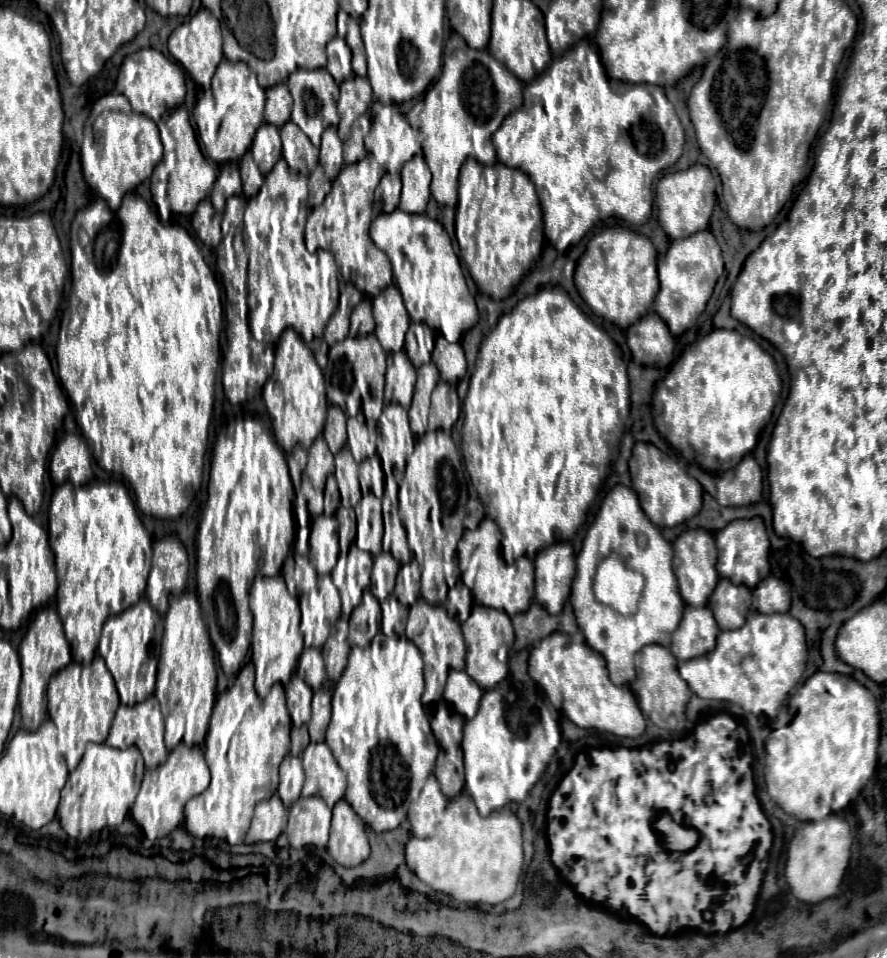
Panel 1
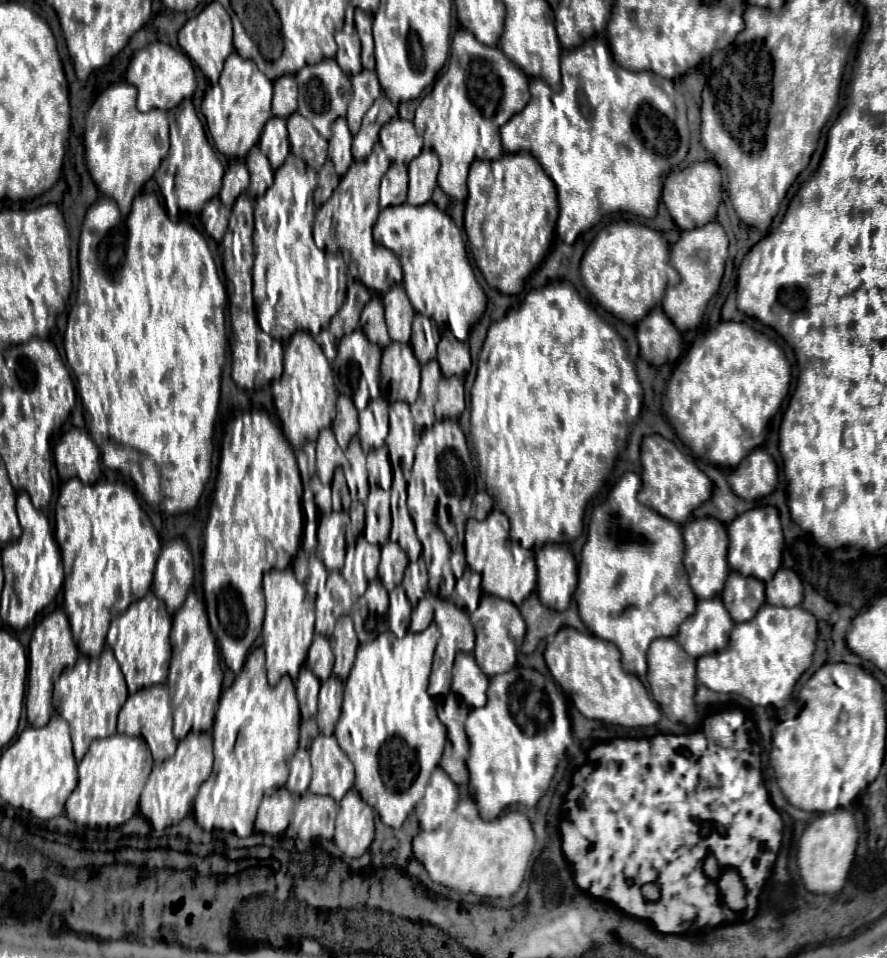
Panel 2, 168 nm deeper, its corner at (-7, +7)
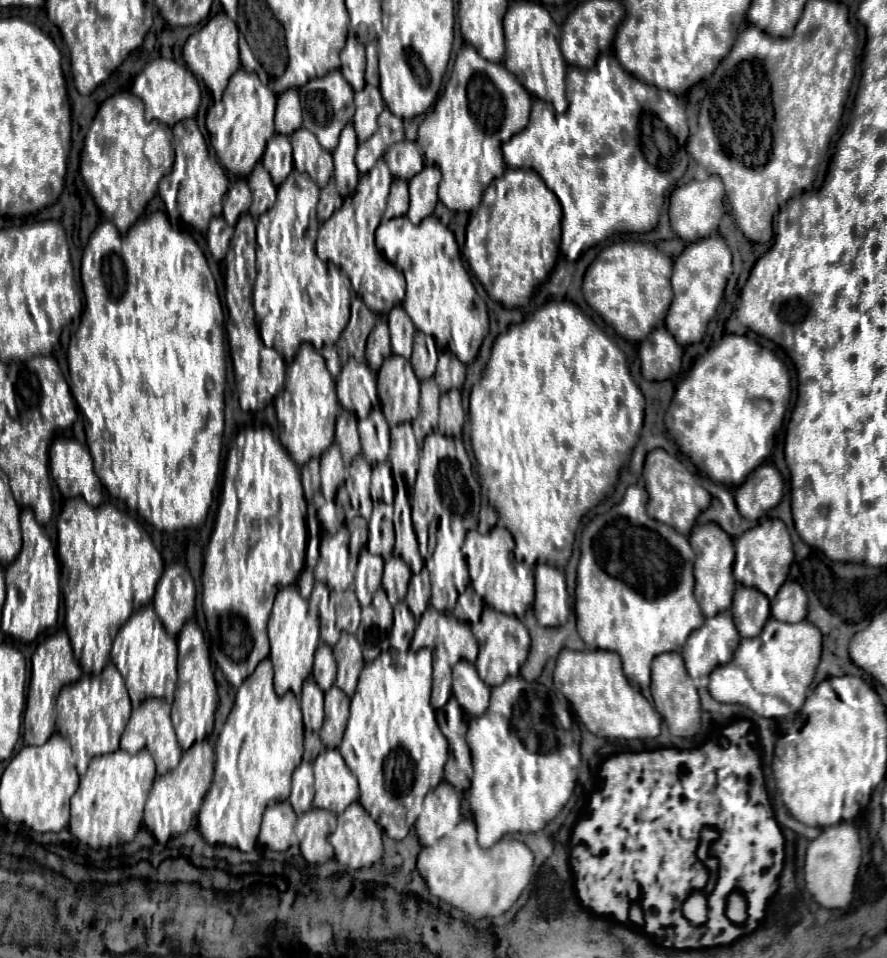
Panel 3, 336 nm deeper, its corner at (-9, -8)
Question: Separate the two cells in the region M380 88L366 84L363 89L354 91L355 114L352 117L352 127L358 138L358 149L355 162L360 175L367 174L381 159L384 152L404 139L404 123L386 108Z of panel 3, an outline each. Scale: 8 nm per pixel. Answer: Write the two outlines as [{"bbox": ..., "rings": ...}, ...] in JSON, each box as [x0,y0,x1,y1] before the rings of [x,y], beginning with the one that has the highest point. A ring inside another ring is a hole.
[{"bbox":[352,84,386,143],"rings":[[[366,84],[363,89],[354,91],[355,114],[352,117],[352,127],[355,128],[358,143],[375,134],[378,118],[386,108],[380,88]]]},{"bbox":[355,108,404,175],"rings":[[[384,108],[378,118],[378,127],[373,134],[363,143],[358,143],[355,162],[360,175],[367,174],[381,159],[384,152],[404,139],[404,123],[398,117]]]}]

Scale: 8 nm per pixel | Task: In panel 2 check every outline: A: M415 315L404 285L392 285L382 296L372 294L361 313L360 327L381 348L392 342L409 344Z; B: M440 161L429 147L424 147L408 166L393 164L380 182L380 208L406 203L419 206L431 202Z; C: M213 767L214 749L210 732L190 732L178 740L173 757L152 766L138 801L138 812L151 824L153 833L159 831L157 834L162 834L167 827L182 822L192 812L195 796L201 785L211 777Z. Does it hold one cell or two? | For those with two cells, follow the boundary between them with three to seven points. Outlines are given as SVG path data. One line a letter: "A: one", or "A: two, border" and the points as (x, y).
A: two, border (380, 296), (387, 334), (392, 341)
B: two, border (408, 166), (407, 184), (406, 201)
C: one

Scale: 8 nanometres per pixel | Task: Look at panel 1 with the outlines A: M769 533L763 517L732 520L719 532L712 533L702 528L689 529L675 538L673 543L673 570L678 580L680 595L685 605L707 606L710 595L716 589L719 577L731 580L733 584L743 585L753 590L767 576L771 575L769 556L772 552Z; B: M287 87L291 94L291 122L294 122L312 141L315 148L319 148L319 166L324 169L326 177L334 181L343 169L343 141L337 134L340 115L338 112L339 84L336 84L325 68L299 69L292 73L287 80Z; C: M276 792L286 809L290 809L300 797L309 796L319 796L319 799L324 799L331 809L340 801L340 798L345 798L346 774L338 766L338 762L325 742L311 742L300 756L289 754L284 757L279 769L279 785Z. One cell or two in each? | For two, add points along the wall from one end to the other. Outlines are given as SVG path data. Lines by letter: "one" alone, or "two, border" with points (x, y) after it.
A: two, border (715, 533), (714, 540), (717, 552), (715, 568), (719, 576)
B: two, border (336, 127), (330, 125), (321, 134), (319, 147)
C: two, border (300, 756), (304, 772), (304, 781), (300, 791), (301, 796)

